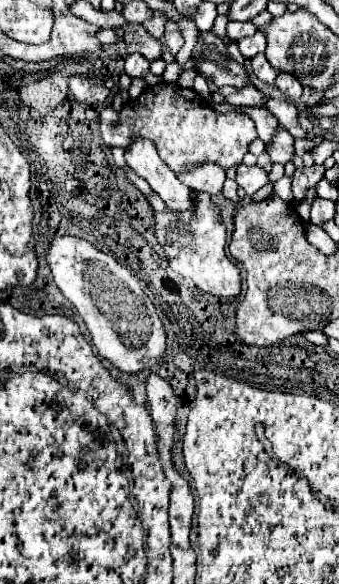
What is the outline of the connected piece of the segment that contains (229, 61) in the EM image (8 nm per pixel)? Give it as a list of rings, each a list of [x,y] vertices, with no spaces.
[[[210,31],[202,33],[200,41],[196,43],[194,51],[192,51],[192,59],[200,63],[200,73],[204,77],[212,75],[214,83],[218,87],[222,85],[230,85],[236,91],[240,91],[242,87],[246,87],[250,83],[250,73],[244,65],[236,63],[224,41],[216,35],[212,35]]]

